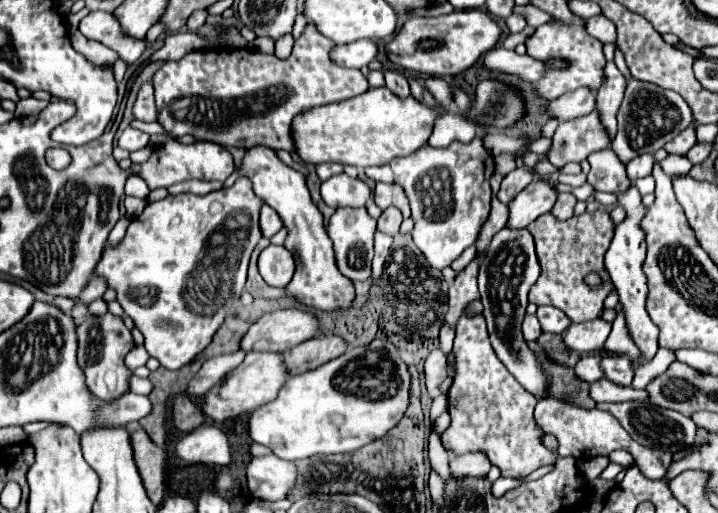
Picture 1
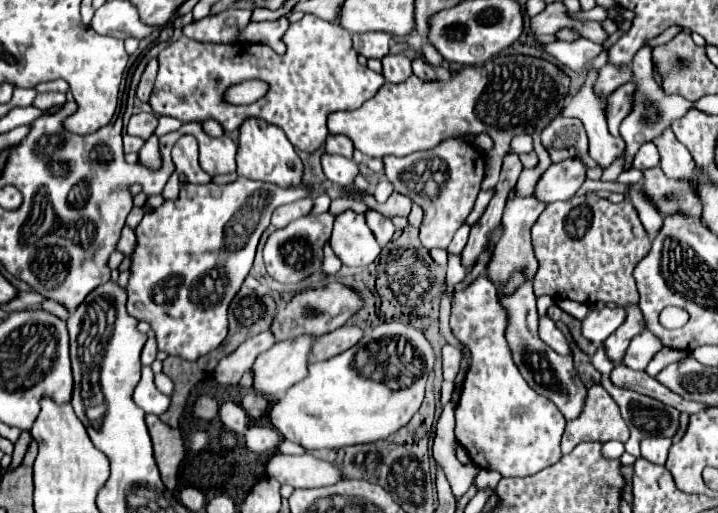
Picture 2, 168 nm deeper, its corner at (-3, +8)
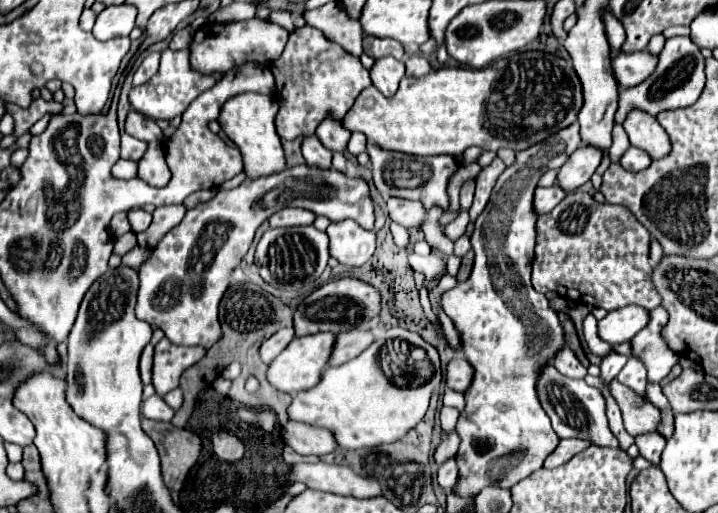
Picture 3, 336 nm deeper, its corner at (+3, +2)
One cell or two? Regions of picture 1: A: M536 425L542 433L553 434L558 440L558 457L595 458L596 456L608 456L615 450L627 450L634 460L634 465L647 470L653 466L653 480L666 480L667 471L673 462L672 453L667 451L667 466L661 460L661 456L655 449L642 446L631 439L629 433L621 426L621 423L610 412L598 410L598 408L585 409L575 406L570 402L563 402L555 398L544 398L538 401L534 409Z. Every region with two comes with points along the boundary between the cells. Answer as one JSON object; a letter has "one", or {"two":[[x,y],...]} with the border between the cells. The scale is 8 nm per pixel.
{"A":"one"}

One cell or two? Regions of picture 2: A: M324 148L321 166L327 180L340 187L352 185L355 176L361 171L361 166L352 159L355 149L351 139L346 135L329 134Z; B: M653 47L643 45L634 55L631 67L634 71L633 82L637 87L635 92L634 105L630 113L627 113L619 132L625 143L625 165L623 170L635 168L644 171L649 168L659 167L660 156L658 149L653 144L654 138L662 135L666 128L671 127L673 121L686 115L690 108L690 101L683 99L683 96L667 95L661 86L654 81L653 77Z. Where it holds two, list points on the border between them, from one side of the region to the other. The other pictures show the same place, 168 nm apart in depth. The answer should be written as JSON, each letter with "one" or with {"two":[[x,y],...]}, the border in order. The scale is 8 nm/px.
{"A":{"two":[[324,151],[338,154],[351,159]]},"B":{"two":[[652,141],[646,141],[635,152],[630,163],[631,167]]}}

